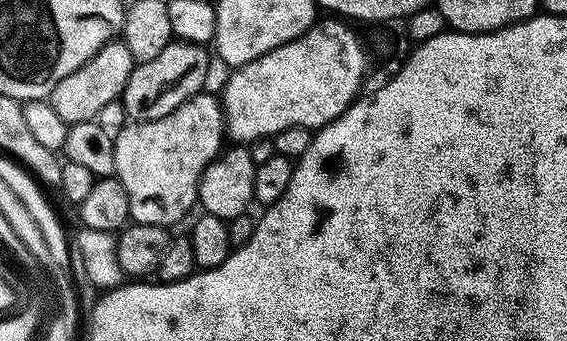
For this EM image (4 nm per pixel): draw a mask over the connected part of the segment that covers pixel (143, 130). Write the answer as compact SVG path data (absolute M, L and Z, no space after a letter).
M200 93L195 95L189 101L177 105L177 109L173 109L173 113L169 113L165 117L157 117L157 121L145 121L144 123L131 121L118 129L115 135L115 175L129 197L129 213L134 222L171 229L174 228L174 223L181 222L182 219L190 213L191 206L193 208L196 206L199 197L199 178L202 177L204 169L215 160L215 156L220 154L221 148L224 146L223 135L225 139L225 114L223 104L216 96L214 99L213 96L207 94L208 93Z

